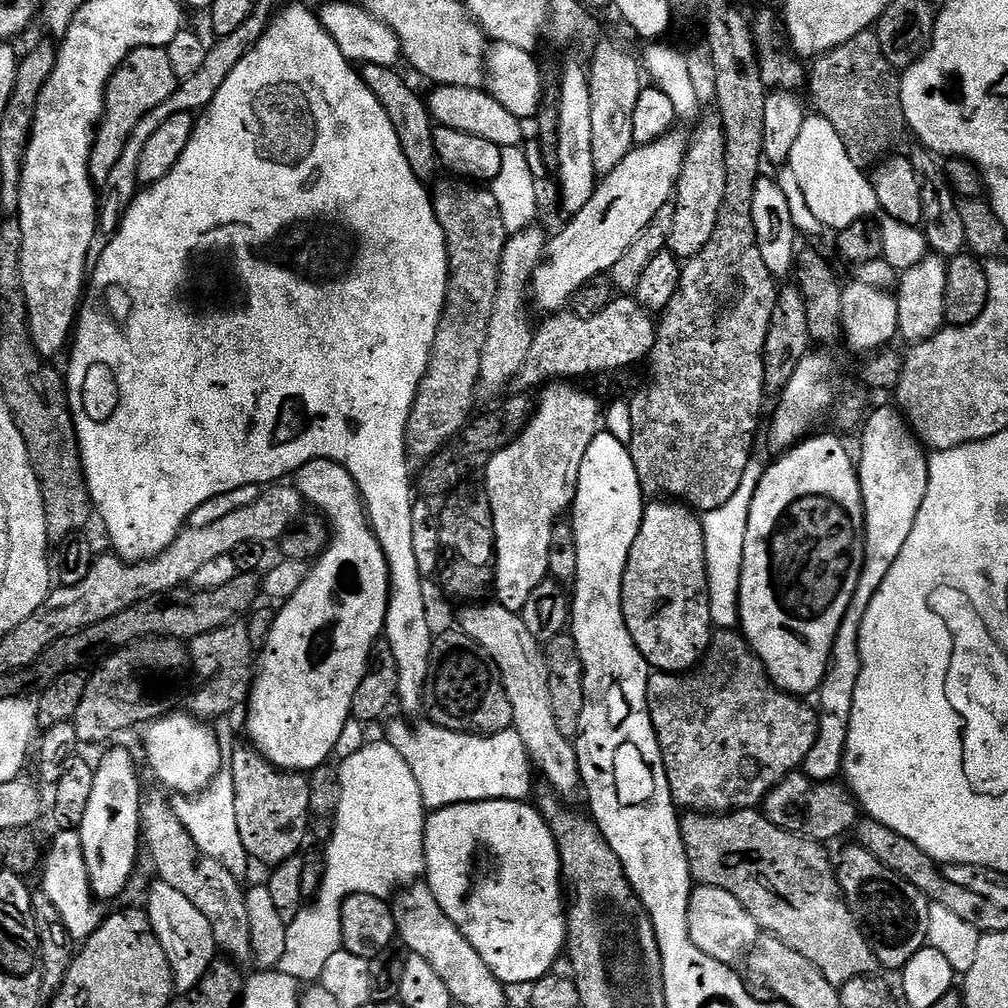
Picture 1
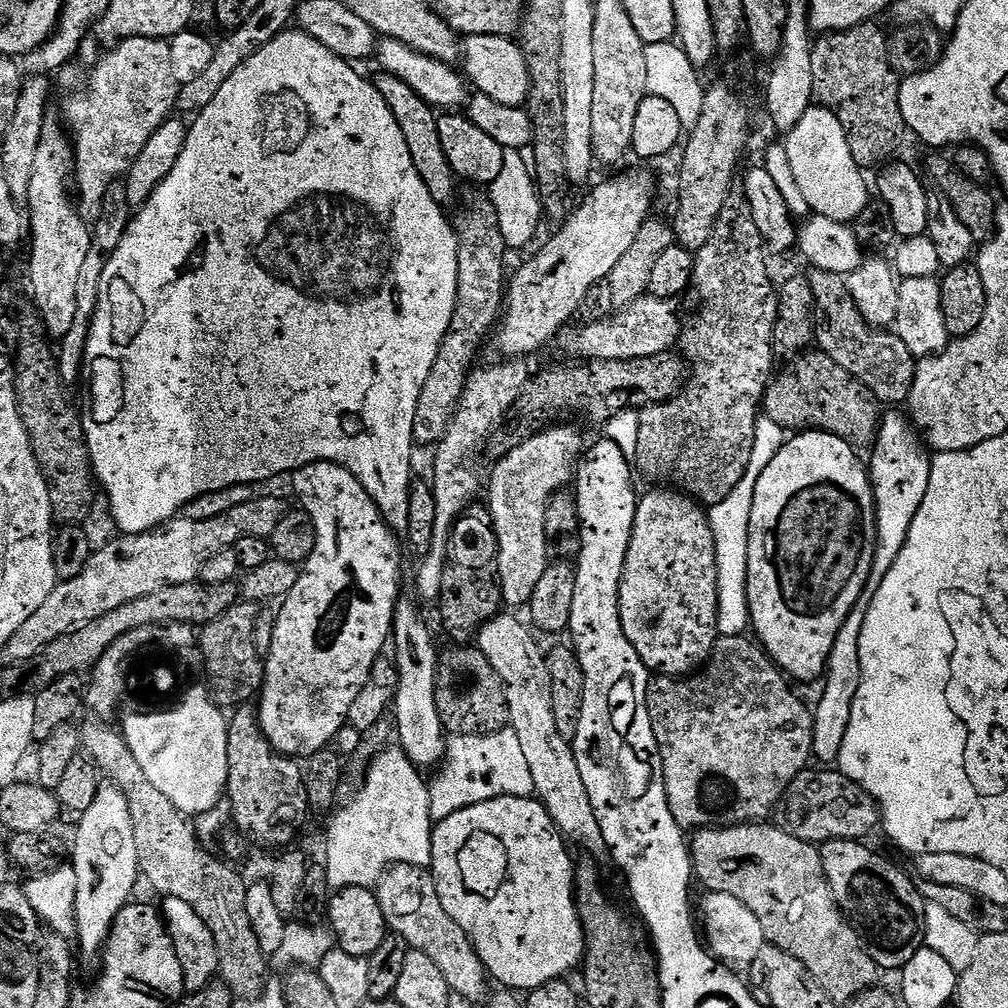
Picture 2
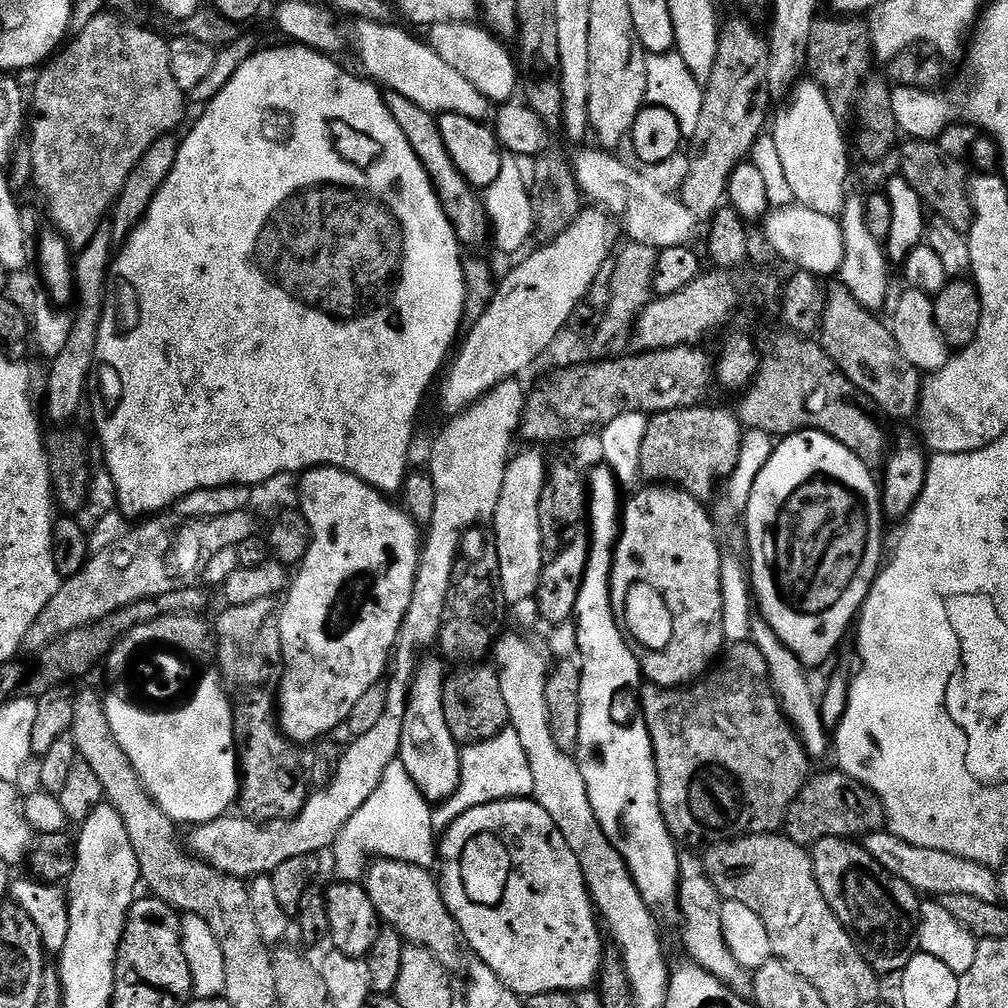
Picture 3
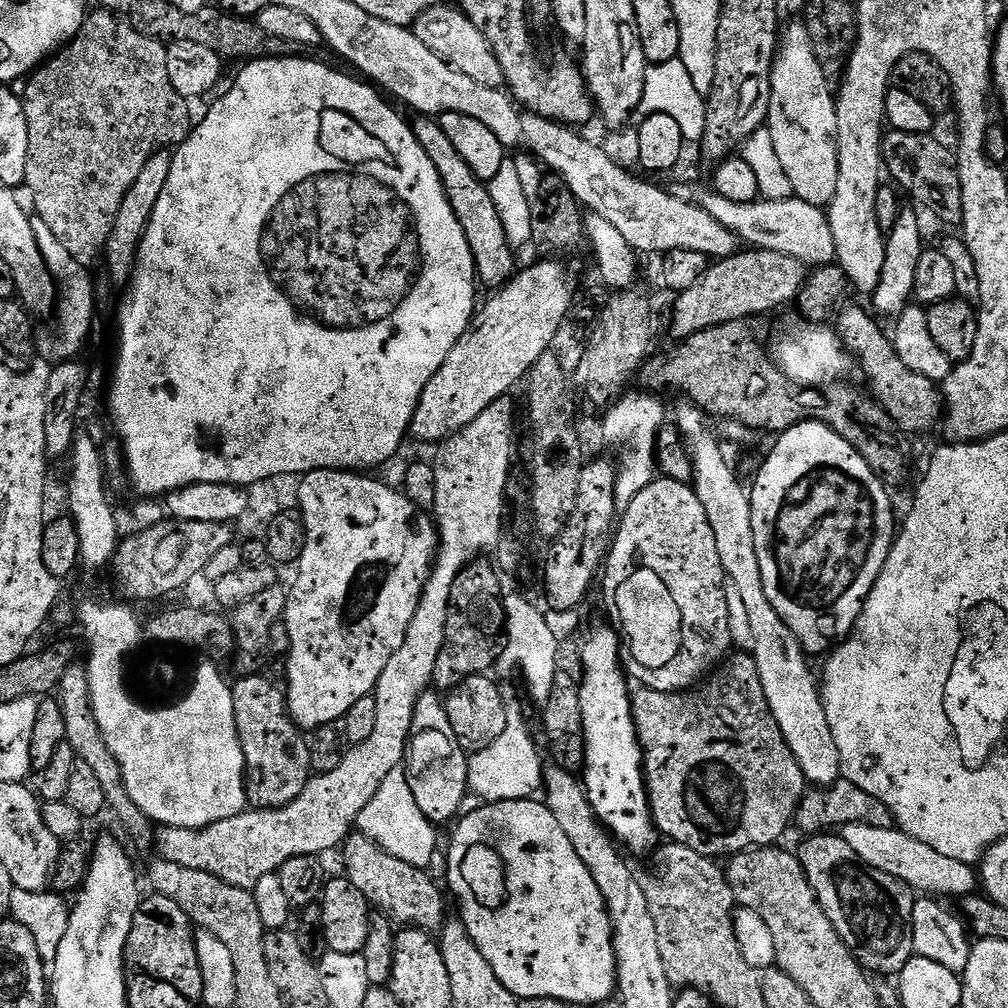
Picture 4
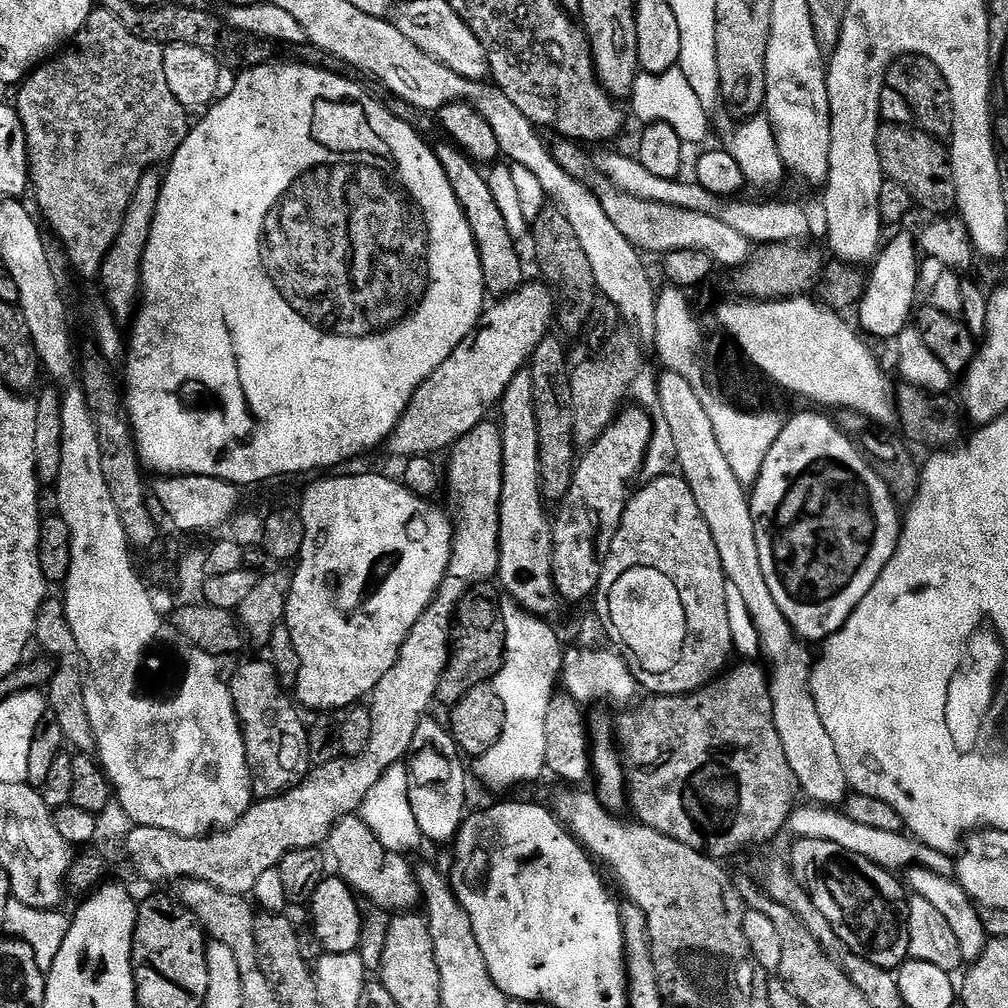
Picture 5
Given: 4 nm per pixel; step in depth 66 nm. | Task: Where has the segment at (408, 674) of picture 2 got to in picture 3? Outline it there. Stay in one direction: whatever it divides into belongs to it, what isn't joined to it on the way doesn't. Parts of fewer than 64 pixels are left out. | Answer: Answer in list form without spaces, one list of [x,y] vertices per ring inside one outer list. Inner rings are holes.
[[[436,654],[427,656],[419,661],[408,691],[398,763],[406,766],[406,774],[410,774],[420,793],[428,799],[428,803],[435,806],[450,798],[458,788],[461,745],[454,738],[454,734],[450,734],[450,726],[446,726],[446,710],[442,706],[446,679],[445,661]]]

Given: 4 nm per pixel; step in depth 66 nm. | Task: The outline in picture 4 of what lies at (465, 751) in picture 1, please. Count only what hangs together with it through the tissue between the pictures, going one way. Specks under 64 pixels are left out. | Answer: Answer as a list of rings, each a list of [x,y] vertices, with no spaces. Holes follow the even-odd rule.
[[[513,719],[498,734],[494,742],[485,748],[473,751],[468,756],[468,786],[471,795],[481,796],[481,801],[527,800],[541,791],[546,764],[540,761],[540,752],[536,749],[536,740],[528,733],[522,721]]]

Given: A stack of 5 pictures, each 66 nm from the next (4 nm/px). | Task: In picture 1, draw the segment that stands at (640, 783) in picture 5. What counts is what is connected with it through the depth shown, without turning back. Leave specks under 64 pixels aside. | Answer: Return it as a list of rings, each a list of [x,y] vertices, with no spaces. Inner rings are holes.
[[[713,631],[703,663],[687,674],[653,671],[648,678],[648,713],[662,750],[672,799],[681,809],[709,814],[756,810],[768,791],[797,771],[818,738],[817,709],[801,697],[783,692],[769,680],[756,651],[739,631]]]

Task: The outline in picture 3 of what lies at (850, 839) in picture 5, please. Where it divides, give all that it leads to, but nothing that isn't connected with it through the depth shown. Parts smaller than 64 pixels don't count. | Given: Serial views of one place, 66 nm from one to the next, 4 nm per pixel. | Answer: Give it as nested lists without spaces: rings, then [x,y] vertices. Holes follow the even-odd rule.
[[[890,830],[870,832],[862,840],[864,848],[890,874],[902,878],[917,893],[929,892],[929,897],[946,898],[950,894],[970,894],[970,898],[982,898],[982,902],[1000,900],[998,876],[991,868],[974,862],[970,858],[958,858],[958,854],[946,854],[946,850],[926,850],[922,846],[910,846]]]

